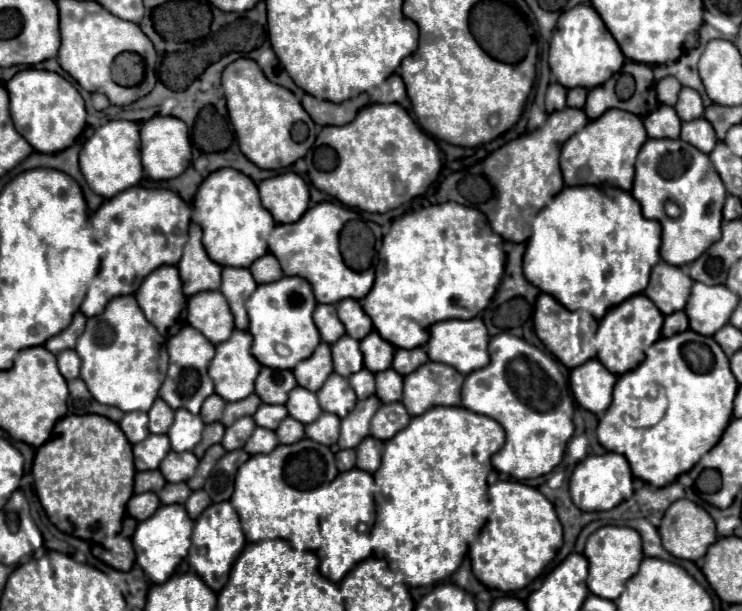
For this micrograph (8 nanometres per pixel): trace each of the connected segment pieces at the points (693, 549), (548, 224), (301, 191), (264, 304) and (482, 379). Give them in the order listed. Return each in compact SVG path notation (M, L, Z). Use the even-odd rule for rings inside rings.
M686 498L676 500L676 502L666 510L658 532L660 532L660 538L662 538L664 548L666 548L672 556L684 558L684 560L692 560L692 562L696 562L698 558L702 558L702 556L706 554L708 546L718 540L716 524L714 524L712 516L710 516L702 506L698 506L696 502L686 500Z
M566 186L532 222L532 236L524 252L524 276L568 310L588 312L600 320L628 296L644 292L650 270L660 260L660 234L660 222L644 218L638 200L630 192L612 186Z
M284 172L258 184L262 204L278 224L296 222L308 208L308 186L296 172Z
M282 276L272 284L260 284L256 292L248 298L248 318L250 318L250 334L254 336L252 354L260 360L262 366L292 370L300 360L312 356L316 346L320 344L320 332L312 320L312 312L316 308L316 298L312 296L312 286L308 280L300 276ZM282 344L288 348L288 356L276 354L274 346Z
M496 334L490 340L490 364L474 370L462 384L462 406L494 418L506 430L506 444L492 456L492 466L514 480L528 480L550 474L564 458L568 438L574 434L574 398L568 380L560 372L558 360L524 338L512 334ZM542 378L548 378L544 382Z

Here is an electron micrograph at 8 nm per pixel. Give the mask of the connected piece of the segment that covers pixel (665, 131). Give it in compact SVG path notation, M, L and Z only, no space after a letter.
M662 104L658 110L644 118L644 126L650 138L678 138L682 120L676 116L672 106Z

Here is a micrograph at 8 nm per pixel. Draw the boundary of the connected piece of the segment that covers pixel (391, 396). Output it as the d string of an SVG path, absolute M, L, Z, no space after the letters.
M394 368L376 372L376 396L384 404L398 402L402 398L402 376Z

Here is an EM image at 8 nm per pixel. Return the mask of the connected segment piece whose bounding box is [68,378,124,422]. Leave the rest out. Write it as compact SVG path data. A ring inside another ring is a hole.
M80 378L70 380L68 390L70 390L70 396L68 396L70 414L100 414L100 416L106 416L106 418L110 418L114 422L120 422L120 418L124 416L124 412L120 412L118 408L104 406L104 404L96 402L92 398L92 394L88 392L84 380L80 380Z

